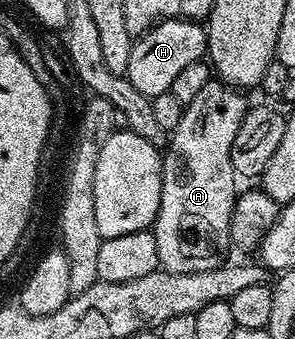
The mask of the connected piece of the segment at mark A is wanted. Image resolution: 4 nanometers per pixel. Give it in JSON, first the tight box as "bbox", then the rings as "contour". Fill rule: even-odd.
{"bbox":[154,80,250,274],"contour":[[[209,80],[206,88],[202,88],[202,92],[198,92],[198,96],[194,96],[194,100],[185,105],[182,120],[178,120],[178,128],[171,131],[167,139],[162,154],[162,196],[154,223],[161,270],[185,274],[206,272],[225,265],[227,258],[224,257],[230,251],[230,216],[238,193],[238,175],[232,166],[232,145],[234,136],[238,136],[244,113],[250,108],[250,102],[240,94],[243,93],[235,86],[227,86],[219,80]]]}

